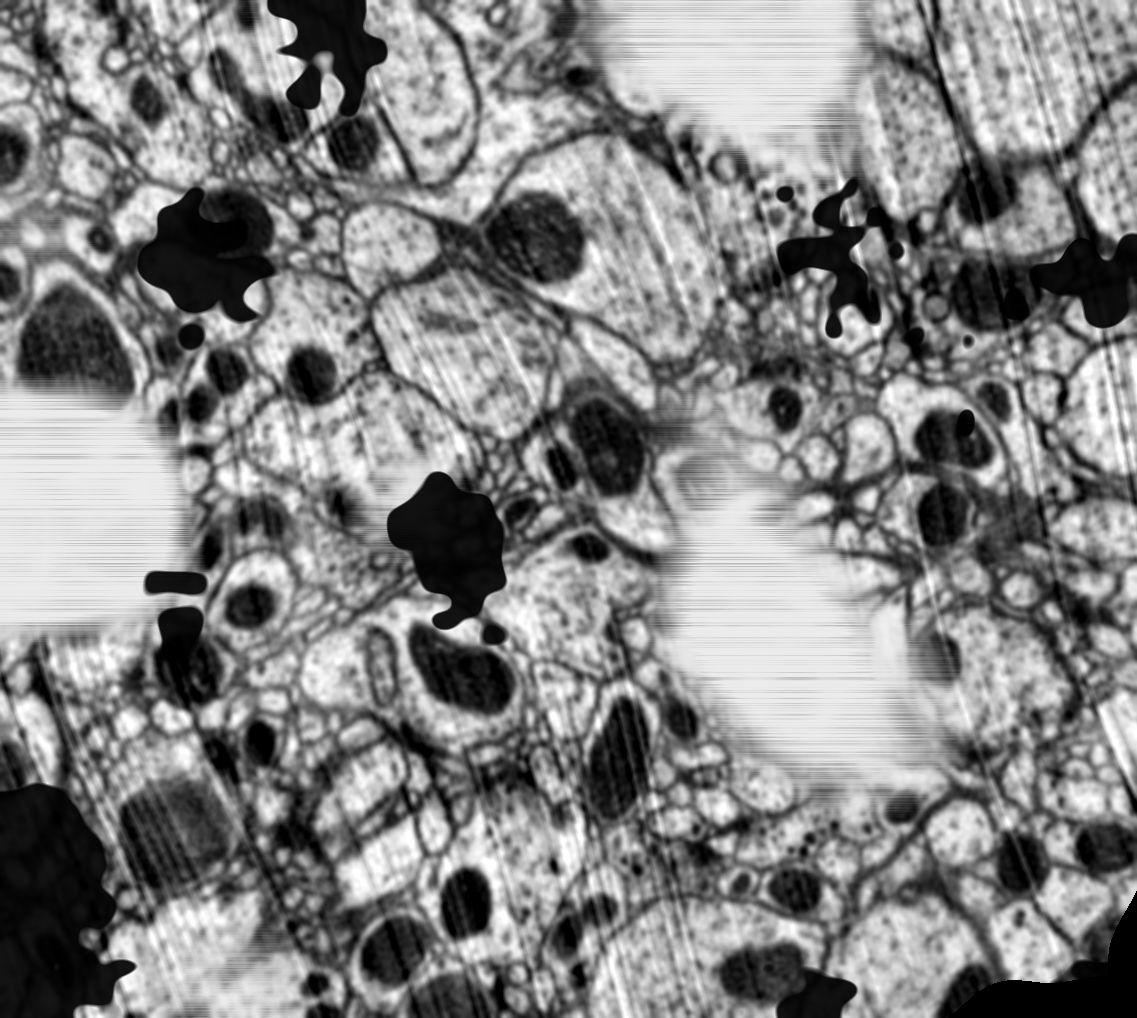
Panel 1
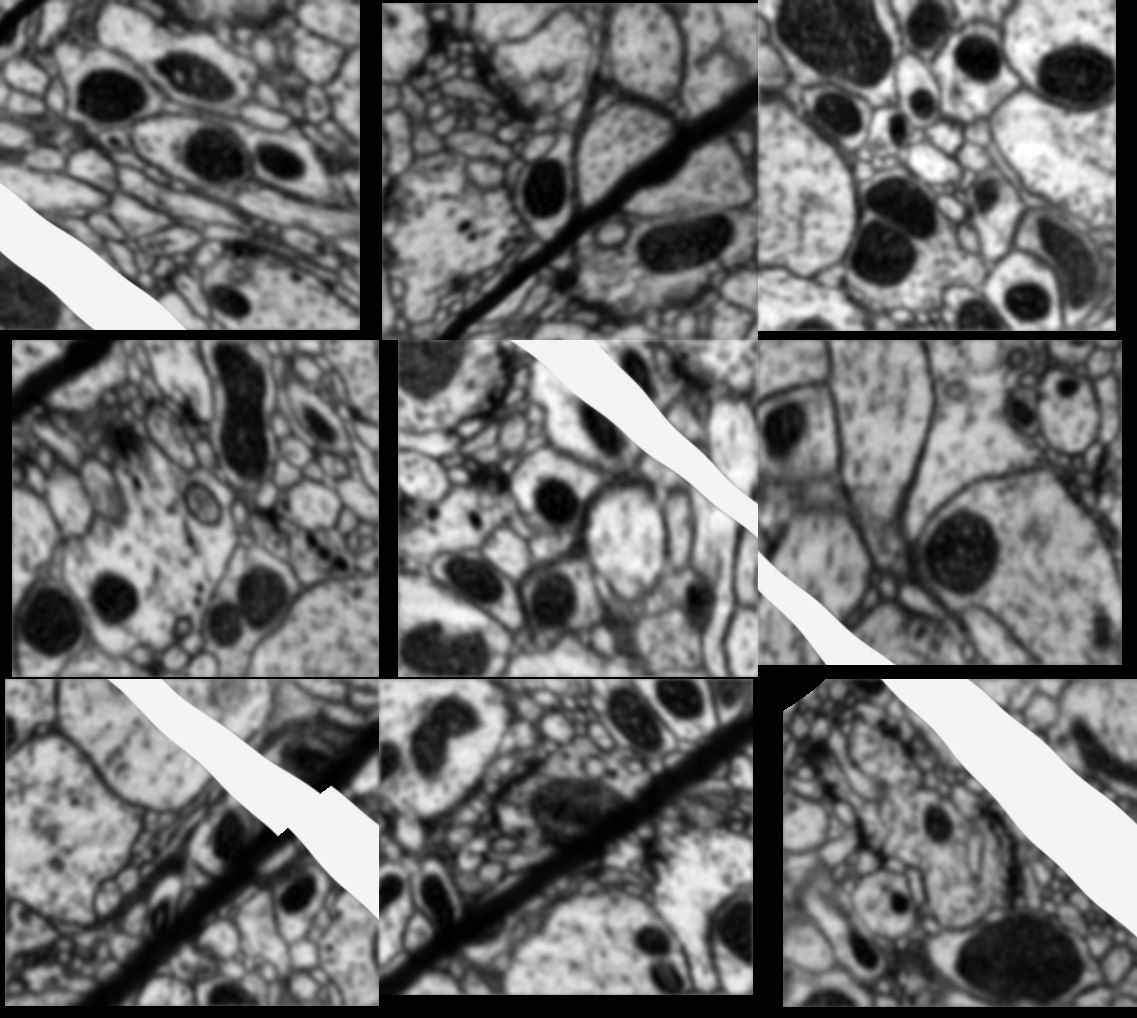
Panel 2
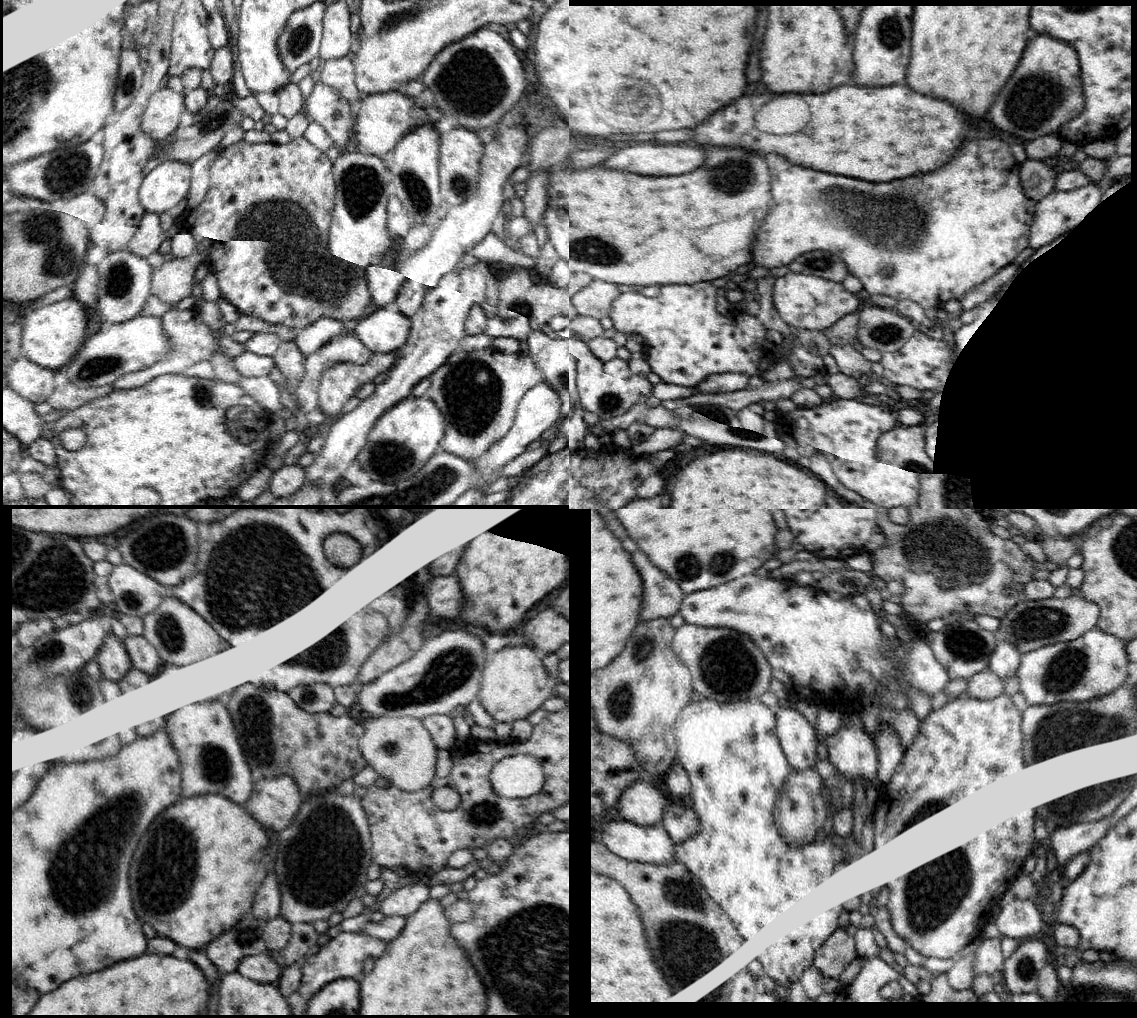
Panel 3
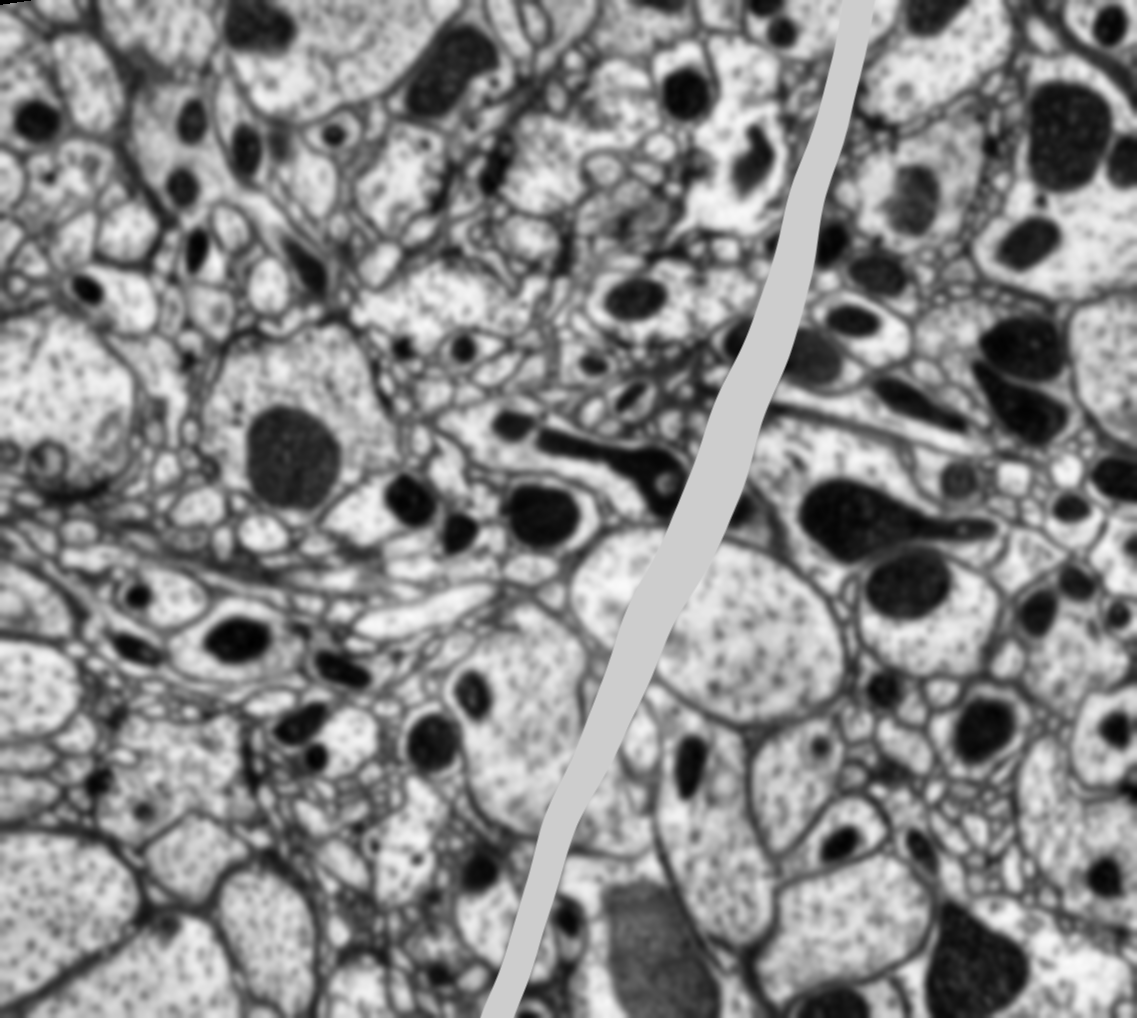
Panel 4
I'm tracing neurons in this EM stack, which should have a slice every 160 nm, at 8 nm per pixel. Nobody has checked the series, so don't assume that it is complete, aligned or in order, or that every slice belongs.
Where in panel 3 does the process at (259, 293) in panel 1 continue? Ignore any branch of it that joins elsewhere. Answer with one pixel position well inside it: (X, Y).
(275, 803)

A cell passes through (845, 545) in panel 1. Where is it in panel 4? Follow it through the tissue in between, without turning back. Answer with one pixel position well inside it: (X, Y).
(260, 534)

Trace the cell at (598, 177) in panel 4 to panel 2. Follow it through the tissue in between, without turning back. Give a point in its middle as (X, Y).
(103, 489)

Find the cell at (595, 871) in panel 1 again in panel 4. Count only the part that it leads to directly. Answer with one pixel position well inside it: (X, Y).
(469, 64)

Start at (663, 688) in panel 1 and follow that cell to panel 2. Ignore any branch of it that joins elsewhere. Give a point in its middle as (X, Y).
(315, 416)

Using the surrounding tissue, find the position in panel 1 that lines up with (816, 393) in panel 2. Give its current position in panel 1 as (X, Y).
(362, 122)

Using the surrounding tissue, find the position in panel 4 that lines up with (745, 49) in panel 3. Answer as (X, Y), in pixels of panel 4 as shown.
(779, 706)

